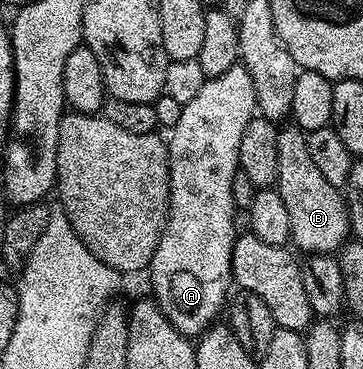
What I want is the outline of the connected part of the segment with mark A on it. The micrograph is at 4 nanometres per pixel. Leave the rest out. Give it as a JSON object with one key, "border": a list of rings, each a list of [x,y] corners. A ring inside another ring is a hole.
{"border":[[[237,65],[218,77],[205,78],[194,101],[184,104],[178,125],[171,128],[172,139],[167,140],[172,196],[168,199],[168,222],[150,264],[151,294],[170,325],[189,337],[213,326],[215,315],[221,314],[230,295],[232,250],[238,234],[234,205],[238,145],[242,145],[242,129],[257,111],[254,81],[243,65]]]}

